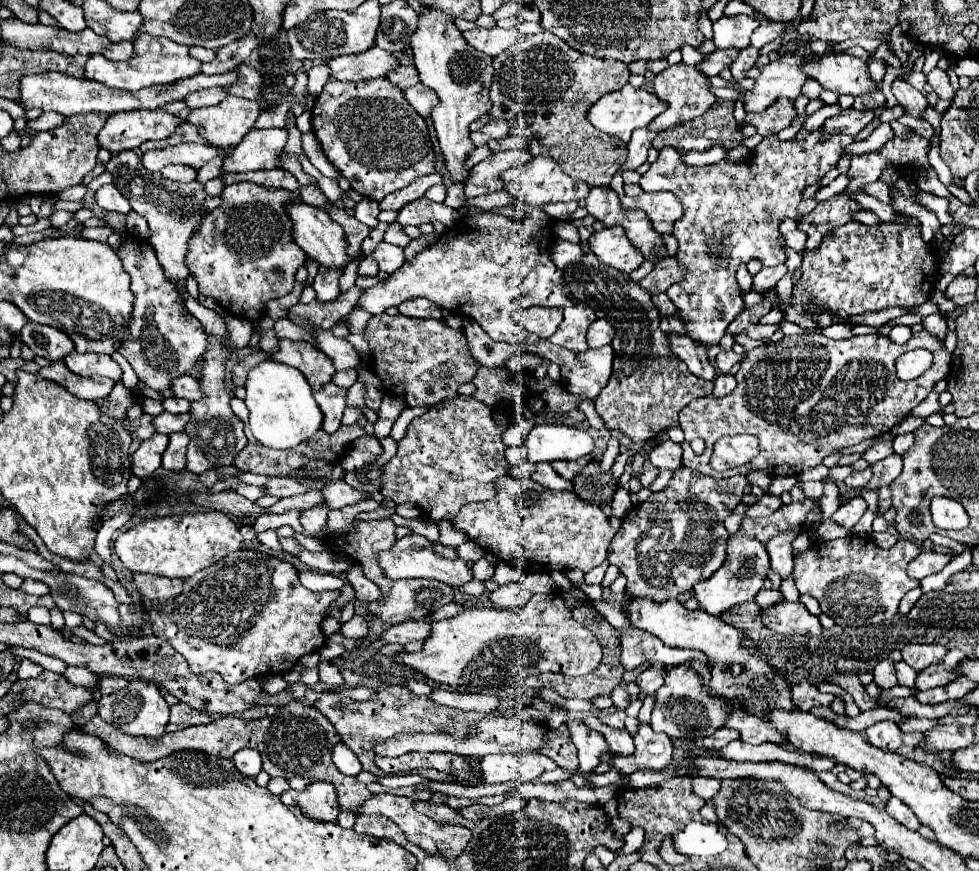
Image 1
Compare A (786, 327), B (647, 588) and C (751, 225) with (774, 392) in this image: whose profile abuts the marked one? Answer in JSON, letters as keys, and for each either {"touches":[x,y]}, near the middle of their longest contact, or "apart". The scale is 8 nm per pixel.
{"A":{"touches":[803,334]},"B":{"touches":[711,476]},"C":"apart"}

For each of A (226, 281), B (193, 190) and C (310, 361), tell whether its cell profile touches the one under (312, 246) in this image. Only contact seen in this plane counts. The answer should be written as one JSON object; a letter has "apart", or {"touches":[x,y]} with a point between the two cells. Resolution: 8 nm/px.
{"A":{"touches":[292,229]},"B":"apart","C":"apart"}

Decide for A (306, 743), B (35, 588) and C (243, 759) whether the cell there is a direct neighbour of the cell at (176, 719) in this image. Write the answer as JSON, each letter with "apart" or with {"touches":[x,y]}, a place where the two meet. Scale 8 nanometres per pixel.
{"A":{"touches":[189,726]},"B":"apart","C":"apart"}

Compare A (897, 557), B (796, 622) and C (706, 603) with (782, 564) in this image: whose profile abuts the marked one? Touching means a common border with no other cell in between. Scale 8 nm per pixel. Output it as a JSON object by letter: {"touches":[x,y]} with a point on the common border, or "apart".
{"A":{"touches":[793,564]},"B":"apart","C":{"touches":[768,554]}}

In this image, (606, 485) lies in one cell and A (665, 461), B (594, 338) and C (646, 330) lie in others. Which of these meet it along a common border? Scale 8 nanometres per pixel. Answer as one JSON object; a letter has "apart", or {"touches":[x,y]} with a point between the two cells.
{"A":"apart","B":"apart","C":{"touches":[614,475]}}

